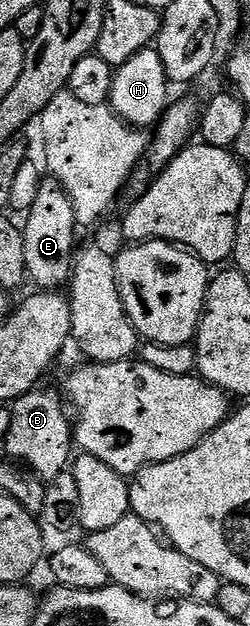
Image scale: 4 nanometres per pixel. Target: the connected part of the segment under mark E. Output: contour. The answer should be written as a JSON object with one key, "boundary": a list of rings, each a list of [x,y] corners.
{"boundary":[[[52,178],[43,179],[40,186],[40,192],[36,194],[36,202],[32,202],[30,211],[25,213],[24,227],[22,228],[22,237],[24,238],[24,262],[26,263],[26,274],[29,283],[38,290],[62,290],[70,283],[70,273],[74,271],[74,253],[76,243],[74,244],[74,231],[76,225],[74,222],[74,211],[72,202],[68,194]]]}

